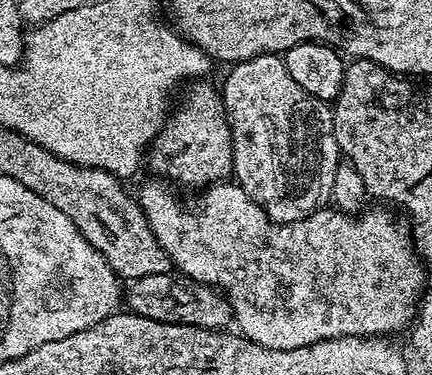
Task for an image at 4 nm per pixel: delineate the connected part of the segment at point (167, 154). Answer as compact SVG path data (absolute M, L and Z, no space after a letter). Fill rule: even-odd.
M190 82L181 89L182 101L175 108L173 105L148 149L148 164L150 160L150 168L154 171L151 173L175 185L187 184L190 188L198 189L225 181L234 170L232 134L221 91L215 85L213 88L210 84L202 83L206 82Z

